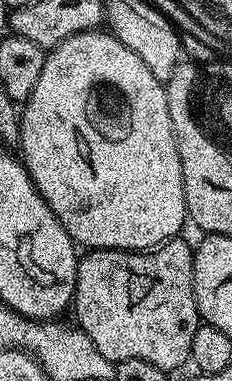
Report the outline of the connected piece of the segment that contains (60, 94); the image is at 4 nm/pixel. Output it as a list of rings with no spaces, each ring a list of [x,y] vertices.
[[[100,29],[83,31],[81,34],[73,35],[69,39],[63,40],[58,46],[50,49],[45,56],[45,63],[43,64],[43,72],[39,76],[38,83],[35,84],[35,92],[31,92],[31,96],[25,103],[21,110],[21,140],[19,143],[19,157],[25,163],[27,172],[31,176],[31,180],[35,184],[35,188],[39,192],[39,196],[43,196],[43,200],[47,200],[47,204],[51,208],[51,212],[55,212],[55,216],[59,220],[59,224],[63,224],[63,228],[67,228],[67,232],[73,237],[73,241],[77,243],[78,247],[88,248],[89,250],[128,250],[130,252],[144,252],[146,250],[154,249],[170,242],[171,239],[178,237],[182,233],[181,229],[187,226],[187,215],[185,212],[185,193],[183,192],[183,168],[179,164],[179,148],[177,147],[177,137],[171,128],[171,112],[167,109],[167,98],[165,92],[165,85],[161,83],[158,78],[150,71],[148,71],[147,64],[140,60],[135,52],[131,52],[125,44],[118,38],[114,37],[112,33],[104,32],[101,34]]]

